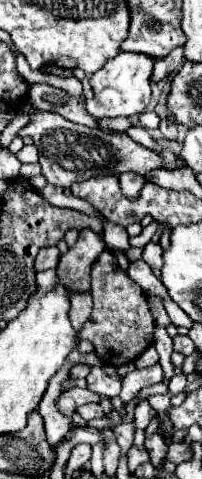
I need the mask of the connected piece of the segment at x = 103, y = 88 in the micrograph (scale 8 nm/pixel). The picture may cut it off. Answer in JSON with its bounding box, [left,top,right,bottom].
[86,51,154,117]

